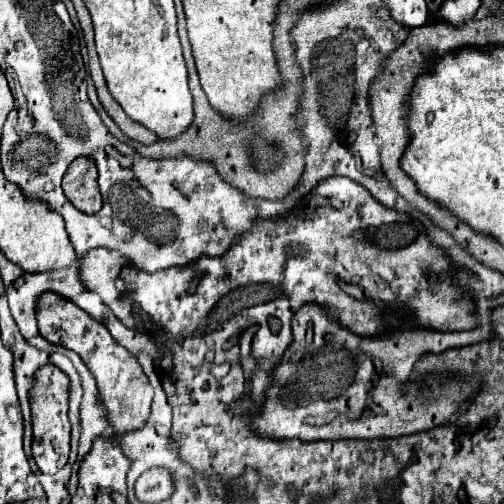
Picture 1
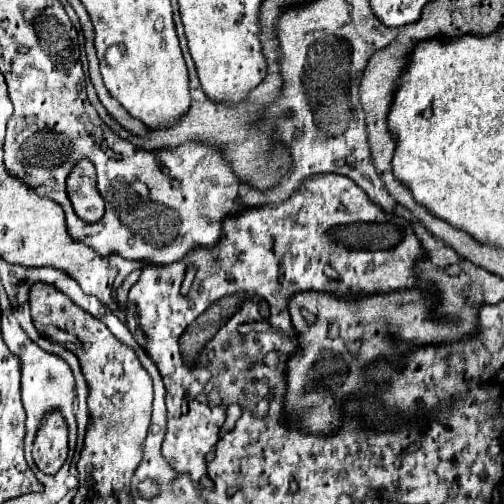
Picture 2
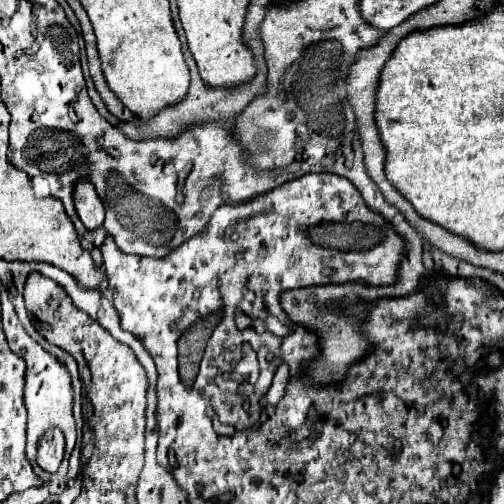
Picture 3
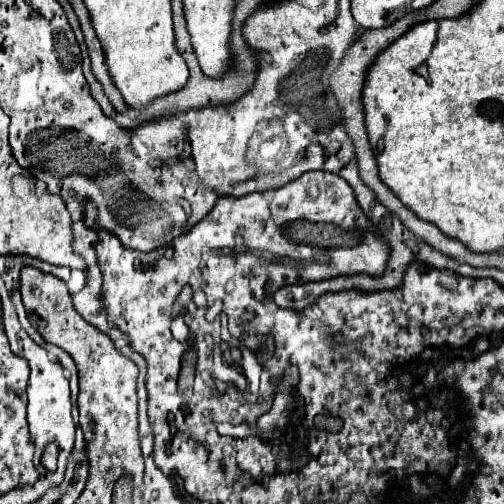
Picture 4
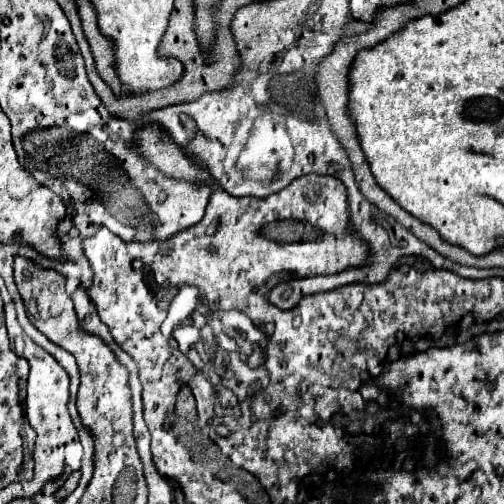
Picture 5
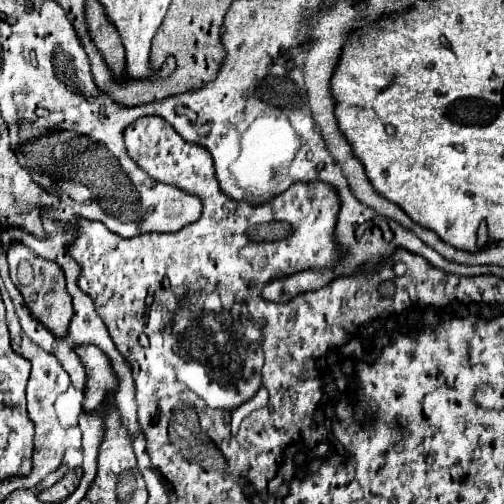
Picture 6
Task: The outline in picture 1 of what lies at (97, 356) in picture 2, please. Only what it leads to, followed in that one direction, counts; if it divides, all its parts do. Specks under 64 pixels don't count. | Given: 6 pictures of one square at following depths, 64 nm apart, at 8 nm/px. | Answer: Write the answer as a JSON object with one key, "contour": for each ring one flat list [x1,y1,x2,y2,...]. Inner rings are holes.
{"contour":[[54,292,40,294,38,308,36,308,36,320,38,320,40,334,48,342,62,344,64,348,74,350,82,358,86,368,92,372,92,376,96,378,98,394,100,394,102,406,106,408,106,418,116,430,116,438,112,438,112,440,116,440,116,444,120,444,118,438,122,434,138,430,146,424,146,420,150,418,150,404,154,398,154,390,148,382,148,376,140,368,136,356,128,350,124,350,124,346,120,346,112,338,112,334,108,332,108,328,102,322,94,320,90,314,86,314,74,302,62,298]]}

